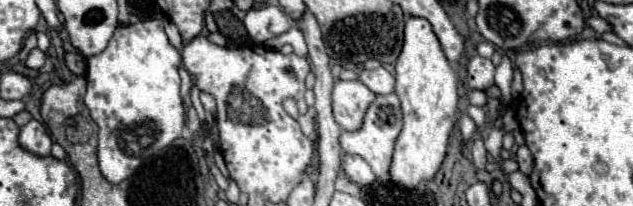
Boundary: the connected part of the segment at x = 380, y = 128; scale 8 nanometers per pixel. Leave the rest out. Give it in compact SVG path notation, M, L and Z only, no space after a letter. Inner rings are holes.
M386 94L386 96L376 96L376 100L370 104L364 124L356 132L342 132L340 134L340 144L346 154L358 154L362 156L372 172L378 178L388 178L390 172L390 162L392 162L392 152L394 152L394 142L402 130L402 112L400 112L400 100L396 94Z

